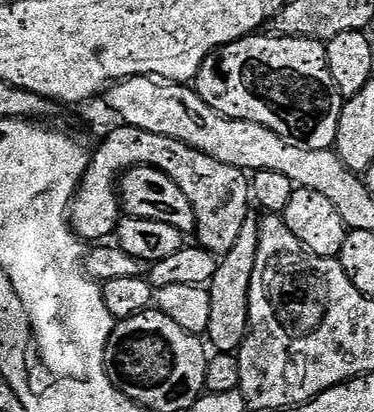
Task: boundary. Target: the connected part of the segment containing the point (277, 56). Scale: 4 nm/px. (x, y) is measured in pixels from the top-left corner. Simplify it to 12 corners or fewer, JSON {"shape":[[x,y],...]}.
{"shape":[[316,37],[210,53],[198,95],[225,117],[333,149],[347,99]]}

